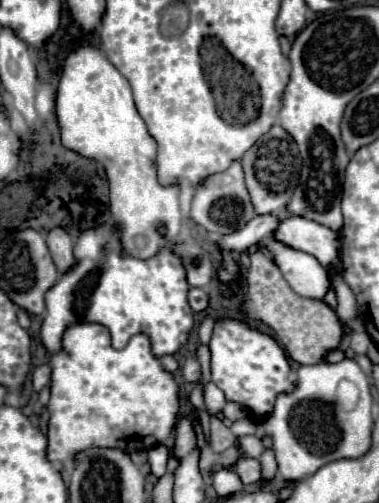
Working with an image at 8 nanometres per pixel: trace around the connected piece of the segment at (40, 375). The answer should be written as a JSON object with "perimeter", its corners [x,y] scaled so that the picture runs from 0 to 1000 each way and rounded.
{"perimeter":[[[90,734],[90,742],[84,742],[84,769],[90,769],[95,781],[106,781],[127,765],[127,750],[132,750],[127,734]]]}

